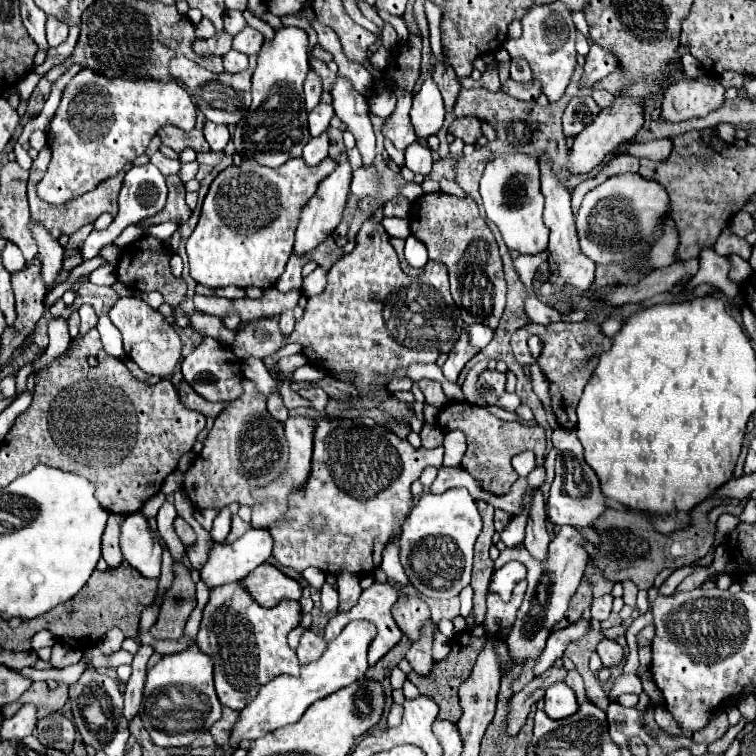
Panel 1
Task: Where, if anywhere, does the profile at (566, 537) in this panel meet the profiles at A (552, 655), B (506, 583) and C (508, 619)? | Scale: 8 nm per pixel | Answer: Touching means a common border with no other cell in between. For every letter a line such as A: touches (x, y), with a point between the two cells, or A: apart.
A: touches (545, 644)
B: touches (517, 561)
C: touches (521, 602)

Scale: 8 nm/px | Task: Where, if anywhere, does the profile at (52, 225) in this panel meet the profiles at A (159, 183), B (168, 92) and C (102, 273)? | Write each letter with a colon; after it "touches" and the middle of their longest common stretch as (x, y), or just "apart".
A: touches (120, 191)
B: touches (78, 195)
C: apart

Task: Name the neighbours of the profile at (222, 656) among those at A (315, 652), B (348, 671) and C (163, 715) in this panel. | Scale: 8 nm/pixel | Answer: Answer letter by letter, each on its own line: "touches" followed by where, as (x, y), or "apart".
A: touches (297, 658)
B: touches (270, 681)
C: touches (212, 673)

